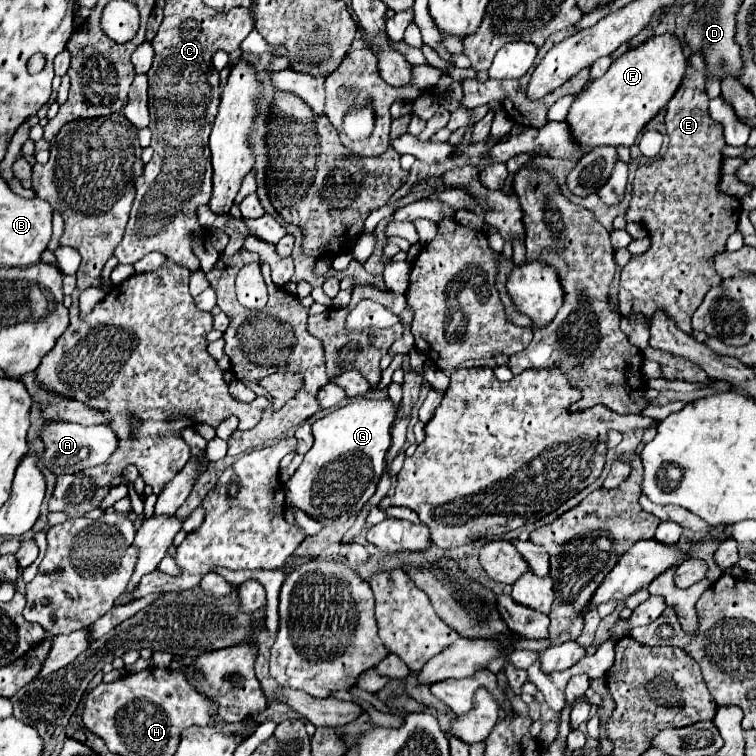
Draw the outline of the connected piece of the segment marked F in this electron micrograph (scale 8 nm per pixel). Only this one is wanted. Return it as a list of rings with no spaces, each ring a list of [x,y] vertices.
[[[673,34],[653,36],[641,46],[627,50],[601,78],[591,80],[589,86],[573,100],[565,118],[573,140],[581,148],[631,148],[643,126],[673,98],[685,68],[687,60],[683,56],[683,44]]]

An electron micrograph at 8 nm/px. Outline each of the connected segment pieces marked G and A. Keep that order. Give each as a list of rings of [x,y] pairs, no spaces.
[[[357,398],[355,402],[323,416],[313,424],[315,442],[311,450],[305,454],[303,464],[285,484],[285,504],[303,510],[313,520],[321,522],[323,526],[331,526],[335,522],[347,522],[355,512],[359,512],[365,502],[375,494],[377,482],[383,474],[383,462],[387,448],[391,446],[391,426],[397,420],[399,406],[391,400],[365,400]]]
[[[45,422],[37,434],[45,446],[39,464],[53,474],[75,474],[89,466],[103,464],[115,452],[115,446],[119,442],[107,424],[81,426],[73,422]]]

